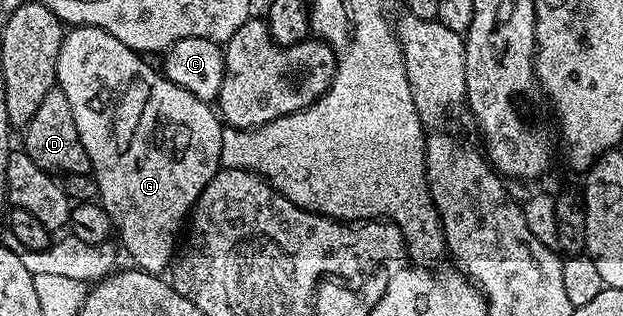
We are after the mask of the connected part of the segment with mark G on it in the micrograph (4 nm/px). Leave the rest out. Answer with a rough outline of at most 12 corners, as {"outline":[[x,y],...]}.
{"outline":[[118,36],[56,57],[123,253],[160,276],[221,169],[217,111]]}

